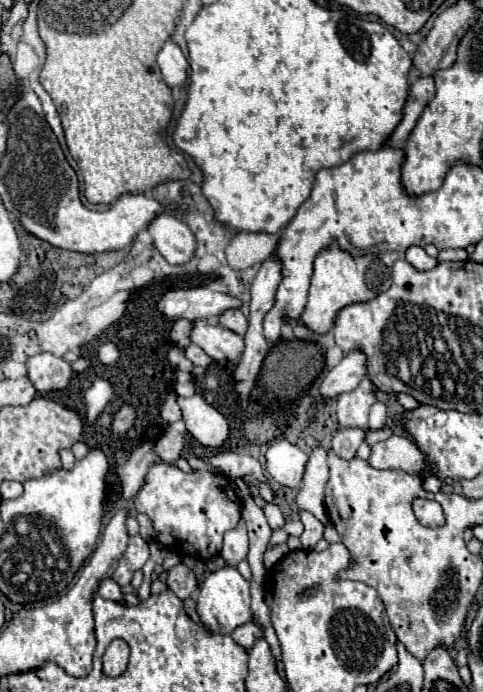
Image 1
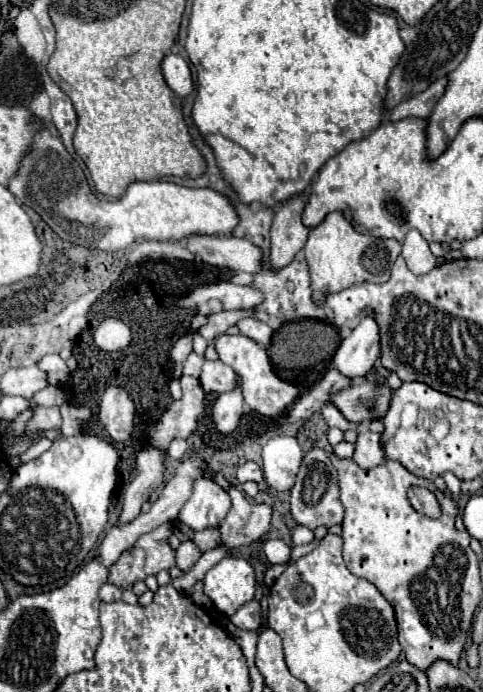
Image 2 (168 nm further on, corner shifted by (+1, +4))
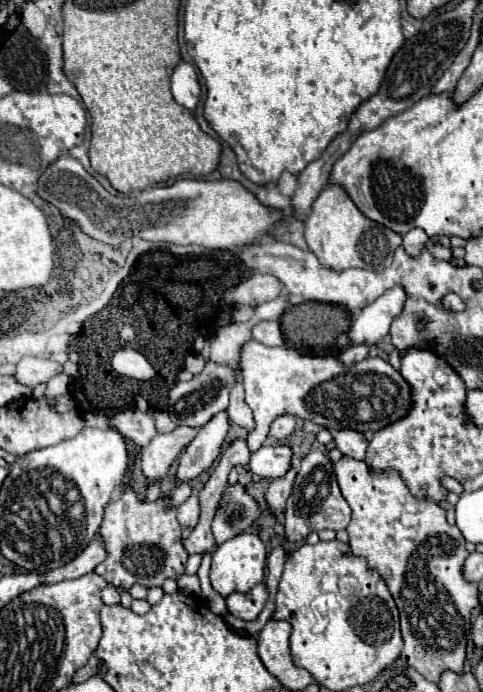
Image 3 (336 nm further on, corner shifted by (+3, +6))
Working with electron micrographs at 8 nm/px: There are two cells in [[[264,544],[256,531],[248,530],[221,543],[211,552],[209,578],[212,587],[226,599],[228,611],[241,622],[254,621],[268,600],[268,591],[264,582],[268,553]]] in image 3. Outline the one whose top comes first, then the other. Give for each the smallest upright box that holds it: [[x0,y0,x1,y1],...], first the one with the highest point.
[[209,530,268,598],[226,582,268,621]]

